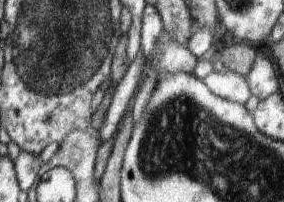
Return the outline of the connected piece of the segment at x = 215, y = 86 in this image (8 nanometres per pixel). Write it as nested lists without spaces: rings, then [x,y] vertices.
[[[231,70],[213,71],[202,81],[212,94],[231,102],[245,105],[251,97],[247,80]]]

